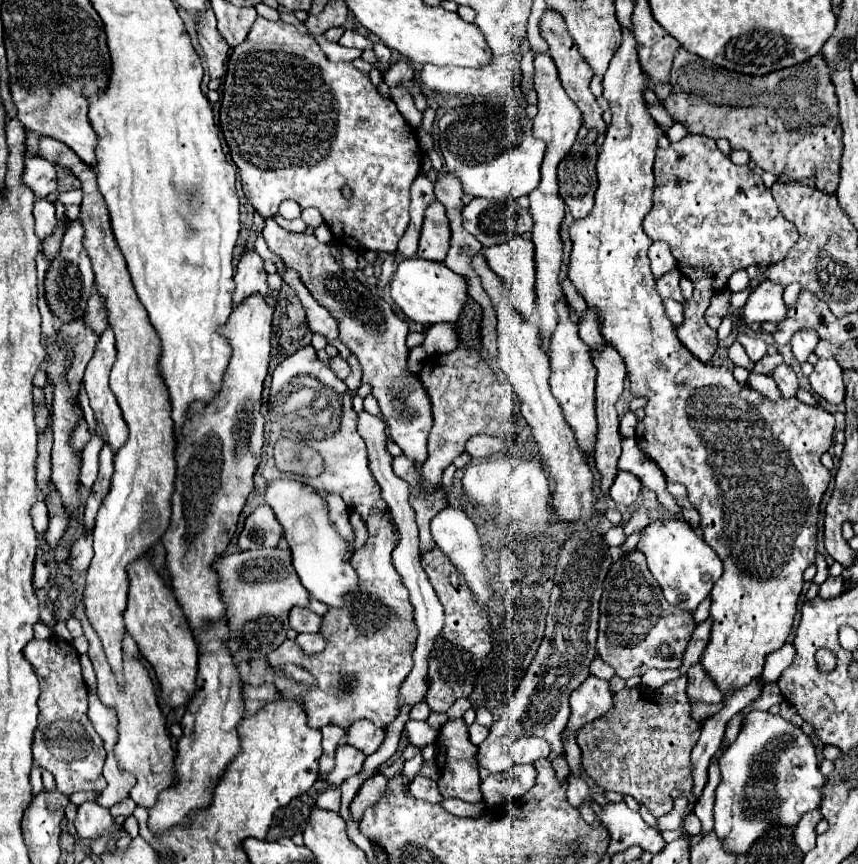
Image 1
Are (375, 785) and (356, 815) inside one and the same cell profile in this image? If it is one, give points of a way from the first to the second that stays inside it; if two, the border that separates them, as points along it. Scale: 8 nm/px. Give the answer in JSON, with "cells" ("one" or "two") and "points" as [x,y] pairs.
{"cells":"one","points":[[365,801]]}

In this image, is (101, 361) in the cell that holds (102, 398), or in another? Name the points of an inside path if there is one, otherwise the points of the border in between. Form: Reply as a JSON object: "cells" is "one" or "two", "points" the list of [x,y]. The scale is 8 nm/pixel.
{"cells":"one","points":[[100,379]]}

